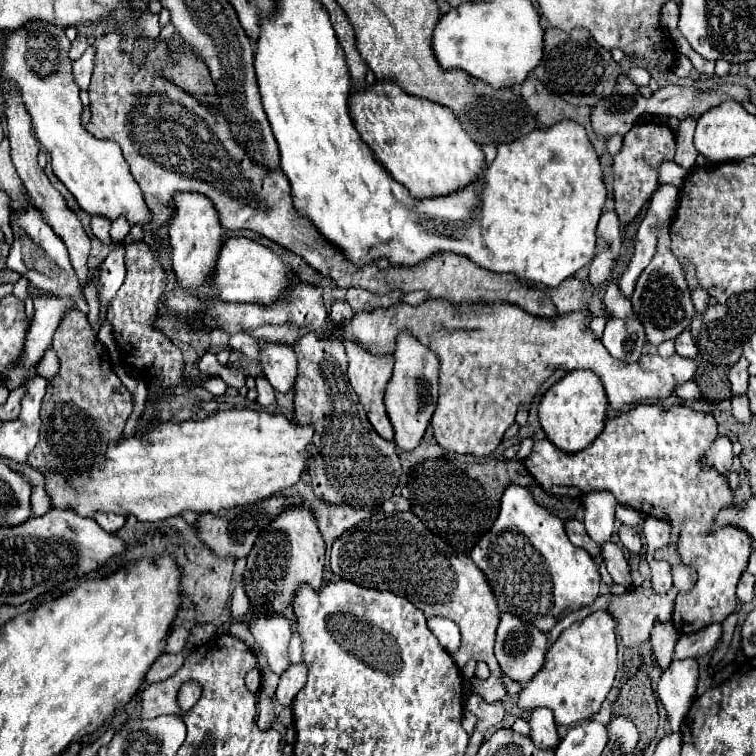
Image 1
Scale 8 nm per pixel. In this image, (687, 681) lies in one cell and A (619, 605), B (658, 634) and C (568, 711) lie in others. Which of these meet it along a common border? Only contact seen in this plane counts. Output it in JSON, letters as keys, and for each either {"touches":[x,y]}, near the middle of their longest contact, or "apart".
{"A":"apart","B":{"touches":[668,666]},"C":"apart"}

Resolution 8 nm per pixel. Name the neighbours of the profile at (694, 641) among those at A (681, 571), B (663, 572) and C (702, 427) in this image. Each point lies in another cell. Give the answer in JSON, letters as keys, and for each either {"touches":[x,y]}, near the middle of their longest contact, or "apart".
{"A":"apart","B":"apart","C":{"touches":[700,630]}}

